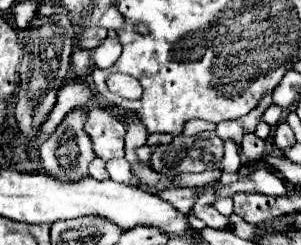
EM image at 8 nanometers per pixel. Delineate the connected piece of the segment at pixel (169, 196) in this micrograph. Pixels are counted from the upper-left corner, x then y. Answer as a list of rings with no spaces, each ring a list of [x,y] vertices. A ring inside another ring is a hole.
[[[168,187],[164,191],[160,191],[158,195],[168,201],[176,211],[184,211],[186,217],[192,215],[192,207],[198,199],[198,195],[202,193],[202,189],[192,189],[192,187]]]

